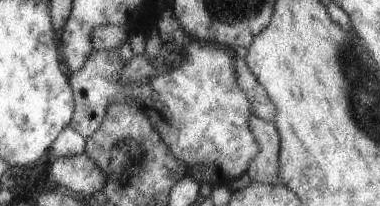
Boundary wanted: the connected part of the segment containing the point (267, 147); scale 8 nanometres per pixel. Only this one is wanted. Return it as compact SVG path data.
M255 114L249 116L248 126L257 142L257 153L249 160L246 172L252 181L271 185L284 185L278 178L280 139L272 121L265 121Z

